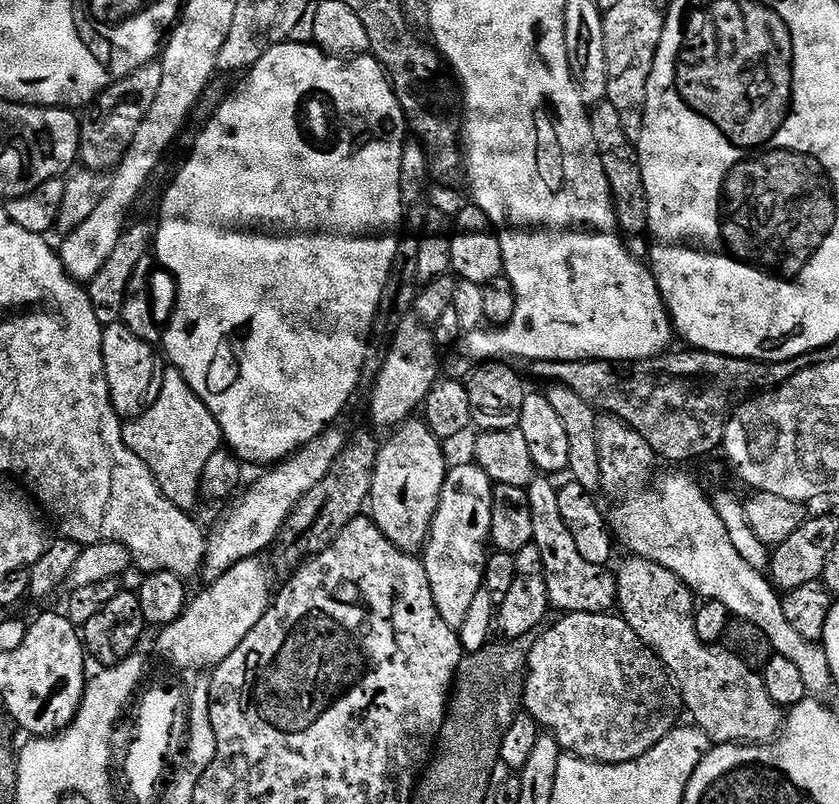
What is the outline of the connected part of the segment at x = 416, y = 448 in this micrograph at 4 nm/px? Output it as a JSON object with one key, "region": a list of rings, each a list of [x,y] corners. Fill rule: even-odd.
{"region":[[[416,419],[399,425],[377,451],[370,497],[370,515],[378,530],[409,554],[419,553],[428,540],[444,478],[450,469],[440,449],[441,441],[423,419]]]}

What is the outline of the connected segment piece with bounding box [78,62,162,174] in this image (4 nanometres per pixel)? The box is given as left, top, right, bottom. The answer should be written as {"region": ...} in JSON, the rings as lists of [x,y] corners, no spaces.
{"region":[[[153,62],[145,68],[139,68],[137,72],[130,73],[125,80],[110,85],[96,97],[80,120],[78,160],[80,164],[88,160],[87,171],[108,174],[120,165],[128,147],[134,142],[134,134],[138,134],[138,126],[146,118],[150,106],[154,106],[154,98],[158,98],[158,86],[161,84],[162,72],[159,63]]]}

